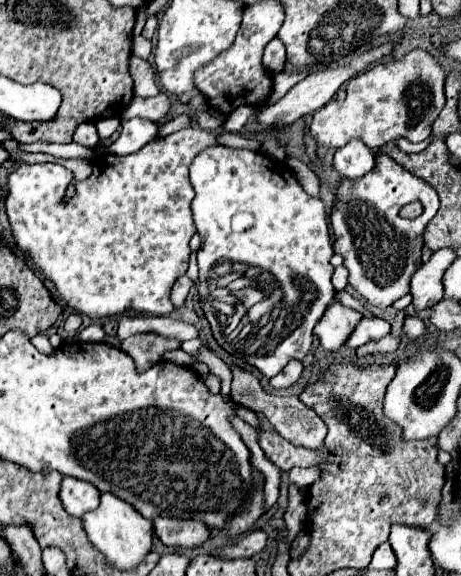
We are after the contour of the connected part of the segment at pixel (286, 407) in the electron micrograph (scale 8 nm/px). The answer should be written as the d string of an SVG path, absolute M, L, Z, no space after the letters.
M230 367L230 371L232 371L232 391L230 391L230 397L232 397L234 403L244 405L244 407L248 407L254 413L262 413L272 423L272 427L284 439L288 439L290 443L302 445L302 447L310 447L310 449L322 447L324 437L326 437L326 425L298 397L278 397L278 395L270 395L270 393L266 393L266 391L260 389L260 383L258 383L258 379L252 373L248 373L248 371L240 369L240 367Z

